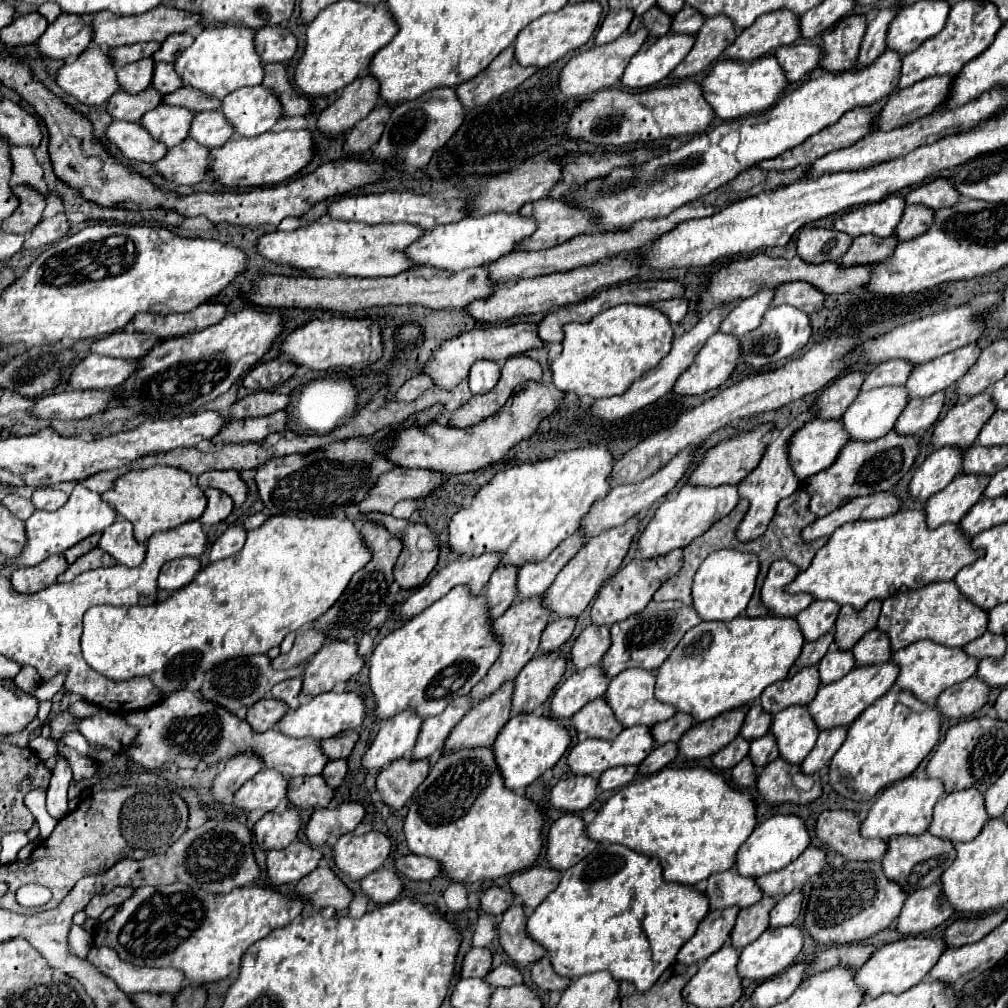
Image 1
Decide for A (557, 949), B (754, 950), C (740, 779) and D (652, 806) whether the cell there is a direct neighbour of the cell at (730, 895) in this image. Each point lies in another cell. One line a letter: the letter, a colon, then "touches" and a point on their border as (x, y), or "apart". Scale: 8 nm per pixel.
A: touches (708, 900)
B: apart
C: apart
D: touches (719, 871)

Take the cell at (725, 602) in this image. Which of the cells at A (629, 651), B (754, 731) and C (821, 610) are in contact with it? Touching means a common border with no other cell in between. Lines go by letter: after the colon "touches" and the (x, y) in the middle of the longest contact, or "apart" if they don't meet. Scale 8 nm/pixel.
A: touches (696, 612)
B: apart
C: apart

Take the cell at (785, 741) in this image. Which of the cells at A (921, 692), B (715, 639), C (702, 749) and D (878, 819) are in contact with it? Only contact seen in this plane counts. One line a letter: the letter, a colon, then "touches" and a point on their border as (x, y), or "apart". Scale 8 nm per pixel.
A: apart
B: apart
C: apart
D: apart

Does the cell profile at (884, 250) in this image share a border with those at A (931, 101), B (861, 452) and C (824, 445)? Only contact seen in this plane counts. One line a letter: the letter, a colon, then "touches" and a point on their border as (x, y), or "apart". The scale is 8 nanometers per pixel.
A: apart
B: apart
C: apart

